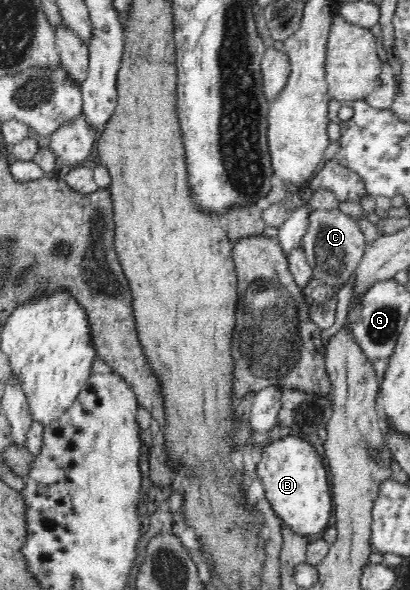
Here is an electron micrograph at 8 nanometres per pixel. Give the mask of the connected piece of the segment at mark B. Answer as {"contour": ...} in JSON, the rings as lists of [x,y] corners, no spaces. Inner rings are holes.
{"contour":[[[288,435],[267,444],[256,470],[264,485],[268,502],[295,533],[309,536],[325,531],[334,509],[327,469],[309,442],[300,435]]]}

